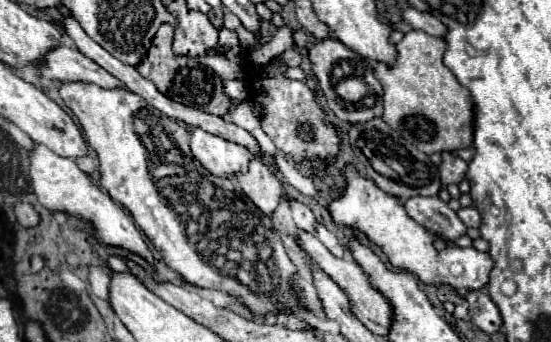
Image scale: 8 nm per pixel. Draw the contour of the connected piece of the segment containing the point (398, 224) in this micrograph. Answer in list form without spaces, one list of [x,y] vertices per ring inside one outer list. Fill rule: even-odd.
[[[346,166],[348,184],[342,196],[336,196],[330,204],[330,214],[338,224],[354,226],[364,232],[374,244],[378,244],[392,266],[416,274],[426,284],[450,284],[454,290],[480,290],[488,284],[488,274],[494,266],[490,254],[470,248],[458,248],[452,242],[446,244],[446,250],[438,252],[432,244],[436,236],[418,226],[398,202],[398,198],[378,190],[374,182],[362,178],[354,166]]]

